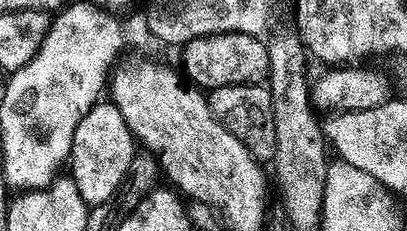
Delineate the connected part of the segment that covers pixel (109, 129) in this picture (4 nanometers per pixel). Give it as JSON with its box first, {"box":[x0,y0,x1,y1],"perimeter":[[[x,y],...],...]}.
{"box":[70,101,137,208],"perimeter":[[[100,101],[77,124],[70,161],[75,162],[73,177],[79,184],[79,191],[88,207],[95,208],[102,202],[110,203],[119,187],[119,179],[125,177],[128,163],[137,152],[137,139],[125,124],[125,116],[110,101]]]}

